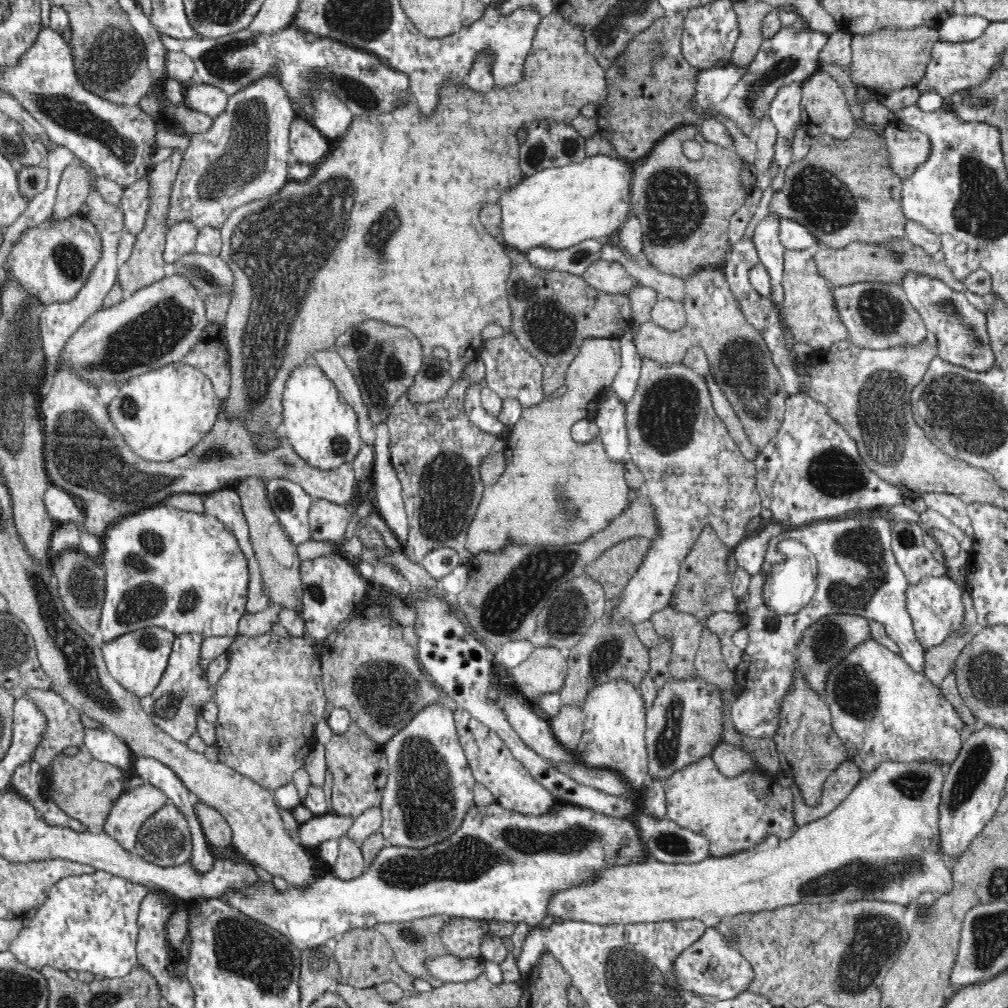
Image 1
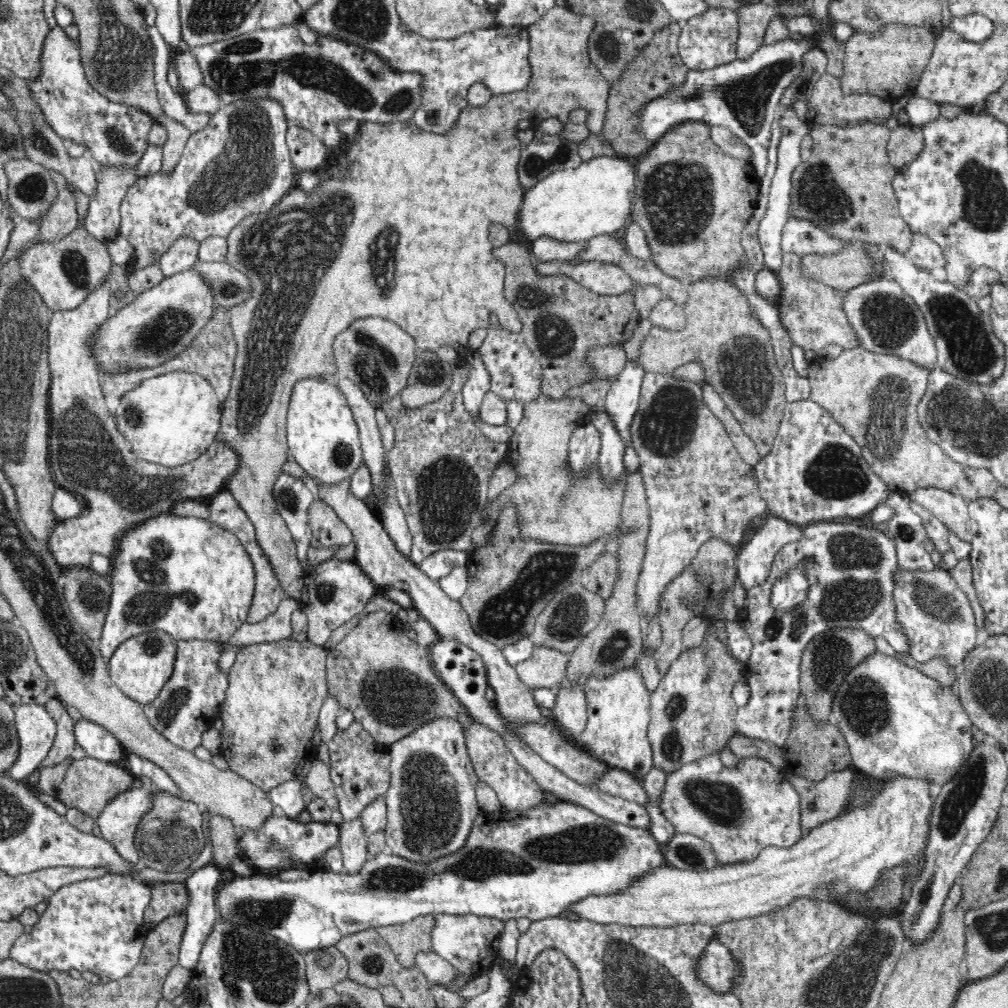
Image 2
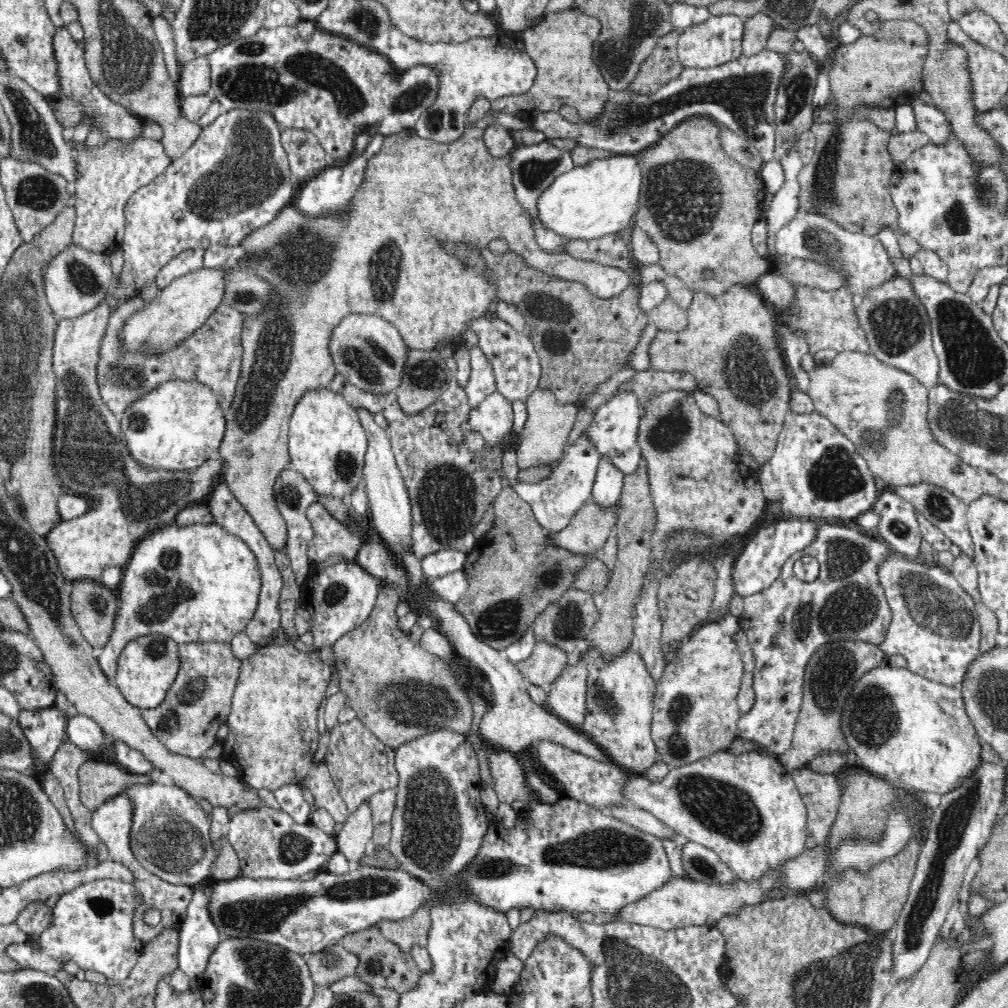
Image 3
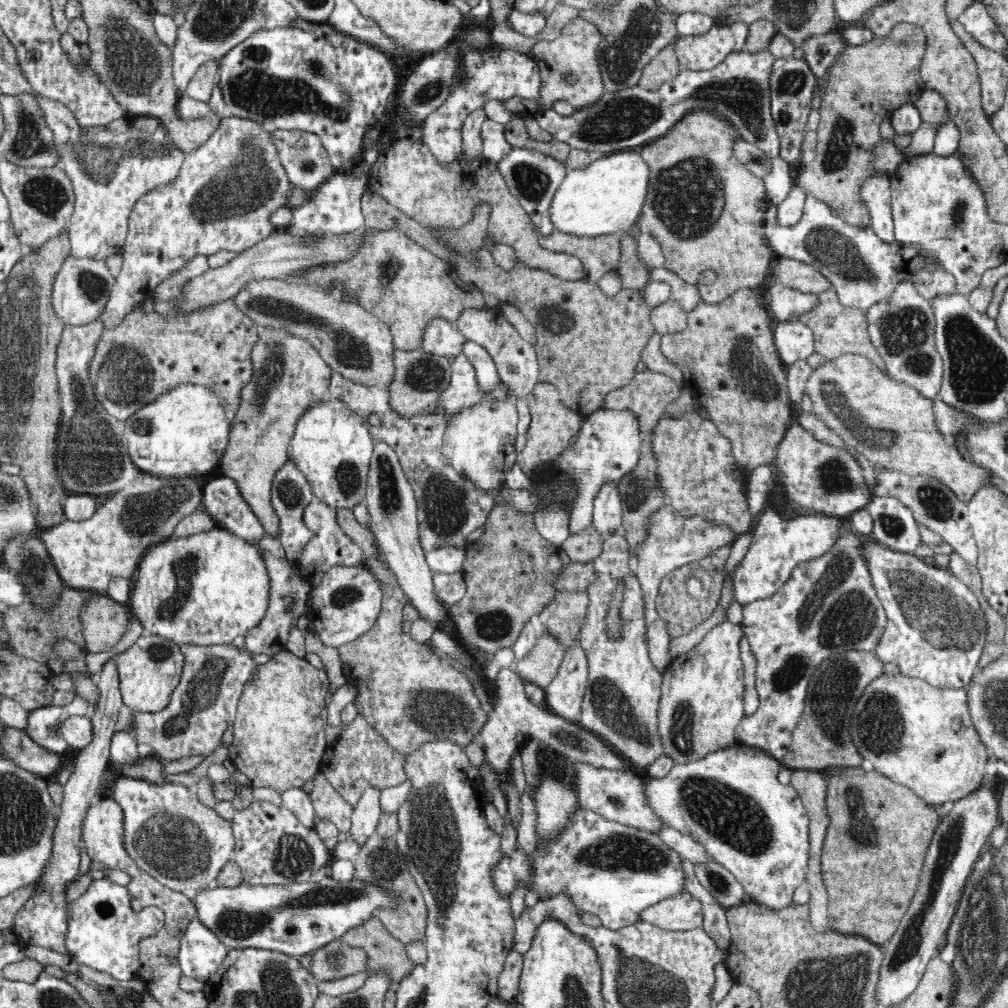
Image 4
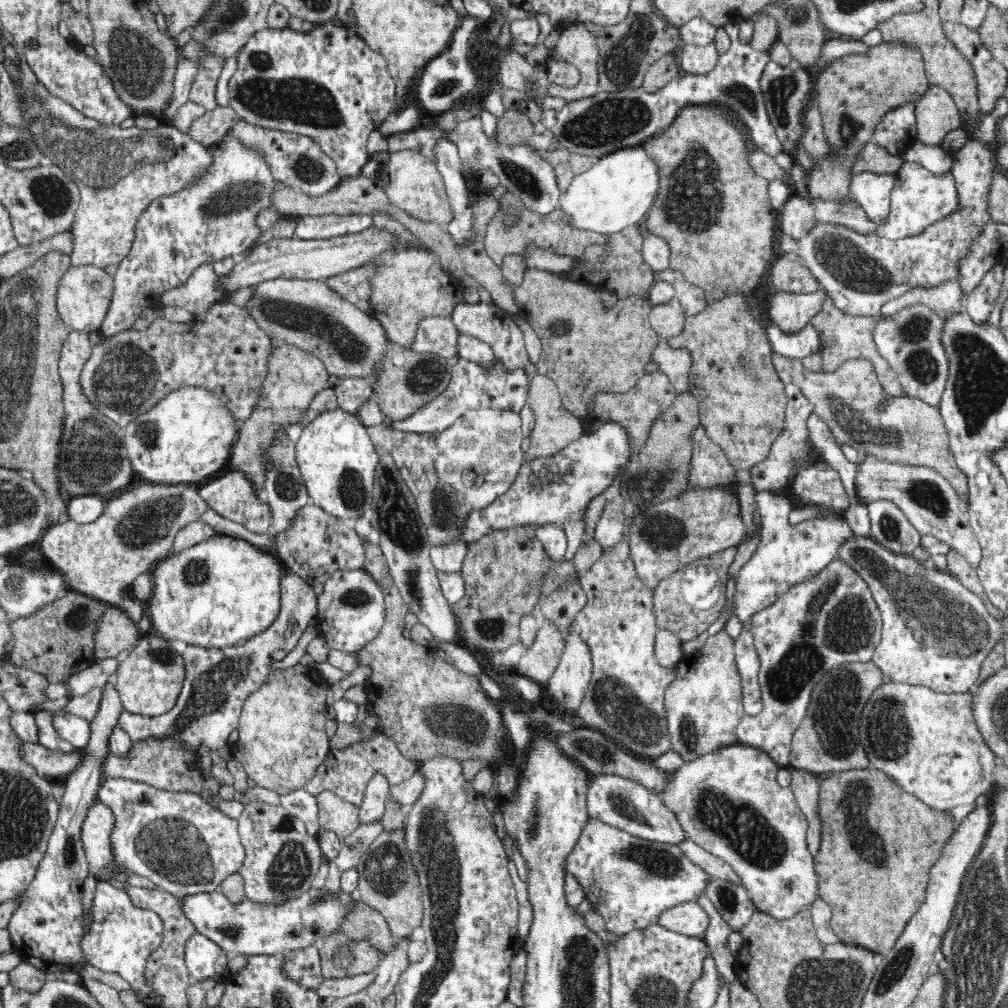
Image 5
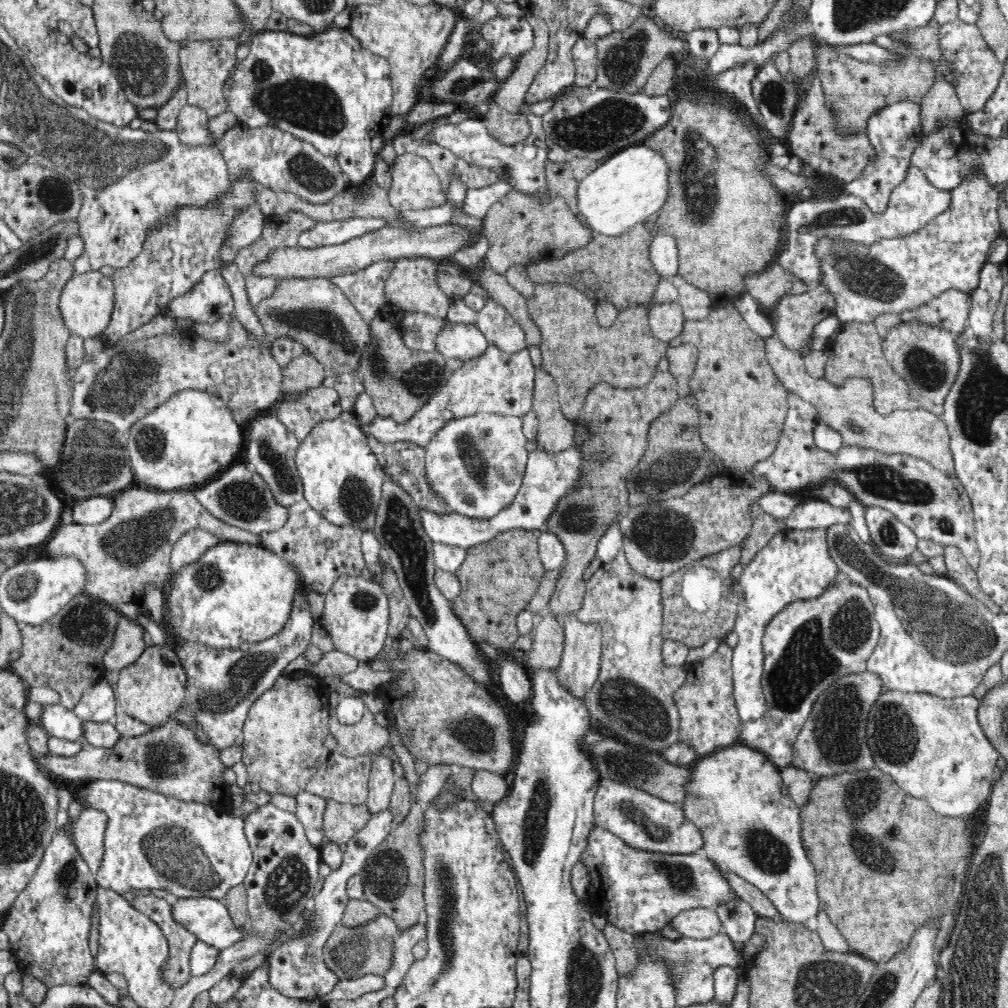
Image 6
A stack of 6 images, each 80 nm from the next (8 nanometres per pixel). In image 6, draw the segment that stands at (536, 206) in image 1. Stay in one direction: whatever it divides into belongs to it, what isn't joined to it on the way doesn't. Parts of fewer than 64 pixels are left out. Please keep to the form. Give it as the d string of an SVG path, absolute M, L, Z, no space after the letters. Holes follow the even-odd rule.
M642 143L627 147L610 156L610 158L599 162L590 174L577 182L576 203L578 203L578 213L584 217L586 228L605 236L619 236L633 226L648 220L652 214L656 215L660 206L664 206L664 202L668 198L668 186L670 186L668 176L670 176L670 169L668 169L666 157L660 151L654 151Z

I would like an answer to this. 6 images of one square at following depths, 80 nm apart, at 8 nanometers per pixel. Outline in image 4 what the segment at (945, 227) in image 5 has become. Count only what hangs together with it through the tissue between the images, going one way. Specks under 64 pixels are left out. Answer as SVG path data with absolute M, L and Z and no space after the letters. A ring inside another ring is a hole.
M805 193L803 215L798 223L784 227L776 219L776 207L766 210L764 232L771 250L779 257L787 257L808 264L828 279L840 305L864 312L890 297L897 285L921 269L942 266L938 257L925 252L921 245L906 242L883 242L871 227L854 227L833 214L828 204Z

